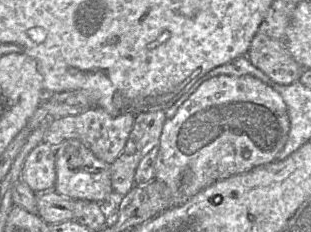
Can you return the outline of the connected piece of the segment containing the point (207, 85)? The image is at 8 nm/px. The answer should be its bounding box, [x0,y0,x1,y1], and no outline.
[155,75,290,207]

